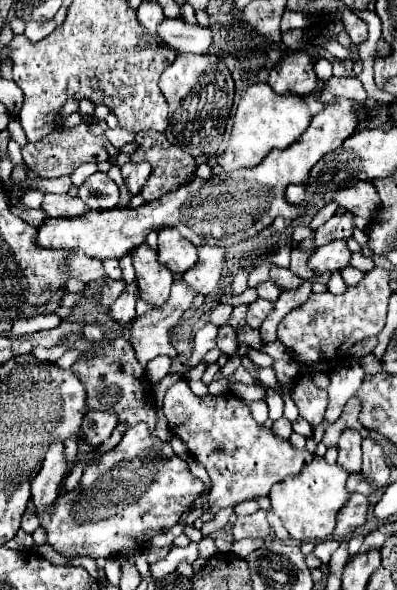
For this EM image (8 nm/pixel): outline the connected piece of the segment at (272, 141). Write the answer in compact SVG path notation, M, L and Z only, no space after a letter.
M255 83L245 91L237 105L229 147L217 161L225 171L255 167L271 149L287 149L291 143L295 143L309 127L309 121L311 113L307 113L303 97L297 93L279 95L267 83Z

